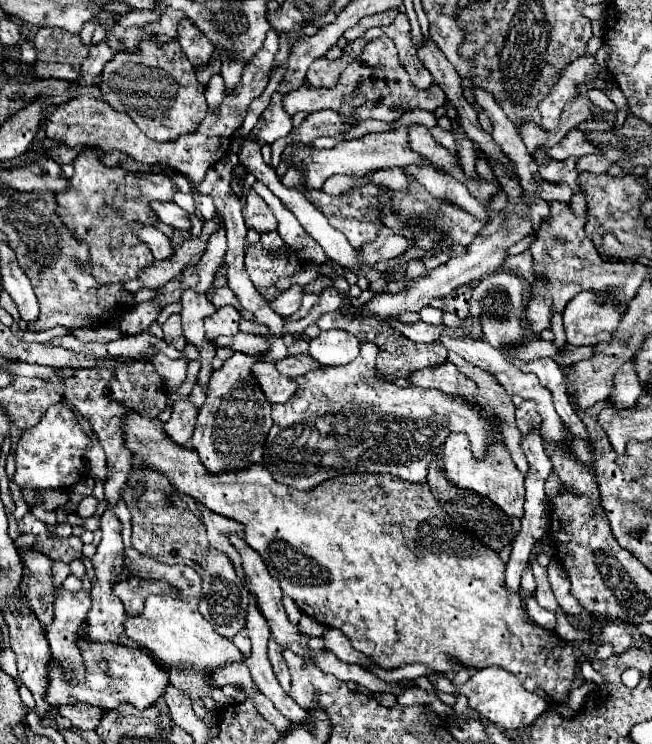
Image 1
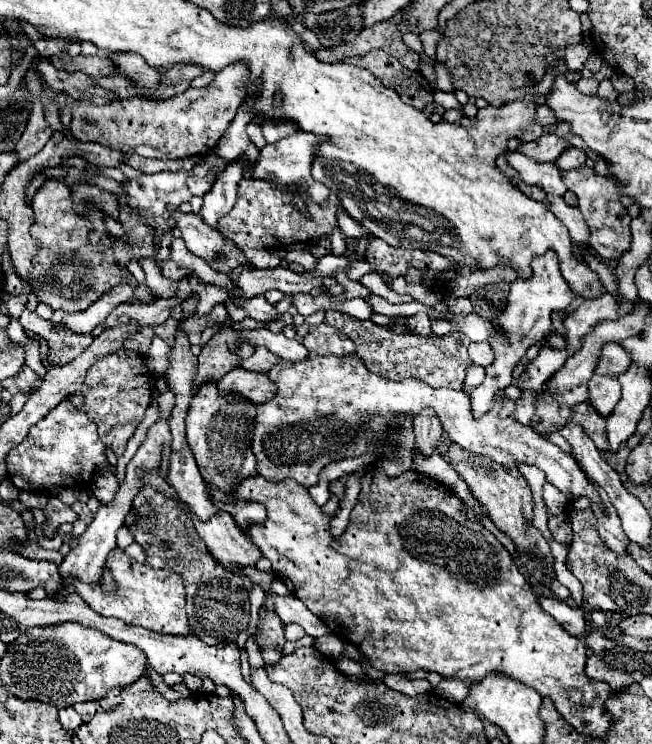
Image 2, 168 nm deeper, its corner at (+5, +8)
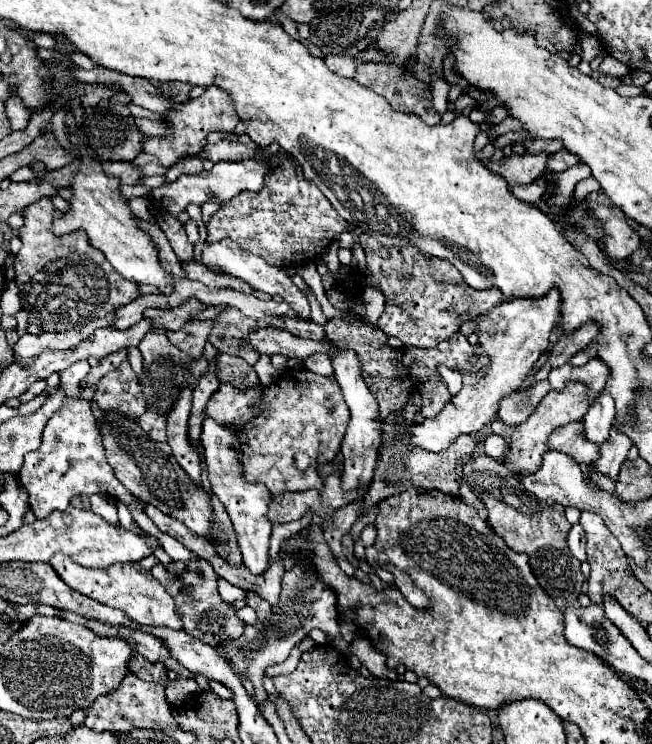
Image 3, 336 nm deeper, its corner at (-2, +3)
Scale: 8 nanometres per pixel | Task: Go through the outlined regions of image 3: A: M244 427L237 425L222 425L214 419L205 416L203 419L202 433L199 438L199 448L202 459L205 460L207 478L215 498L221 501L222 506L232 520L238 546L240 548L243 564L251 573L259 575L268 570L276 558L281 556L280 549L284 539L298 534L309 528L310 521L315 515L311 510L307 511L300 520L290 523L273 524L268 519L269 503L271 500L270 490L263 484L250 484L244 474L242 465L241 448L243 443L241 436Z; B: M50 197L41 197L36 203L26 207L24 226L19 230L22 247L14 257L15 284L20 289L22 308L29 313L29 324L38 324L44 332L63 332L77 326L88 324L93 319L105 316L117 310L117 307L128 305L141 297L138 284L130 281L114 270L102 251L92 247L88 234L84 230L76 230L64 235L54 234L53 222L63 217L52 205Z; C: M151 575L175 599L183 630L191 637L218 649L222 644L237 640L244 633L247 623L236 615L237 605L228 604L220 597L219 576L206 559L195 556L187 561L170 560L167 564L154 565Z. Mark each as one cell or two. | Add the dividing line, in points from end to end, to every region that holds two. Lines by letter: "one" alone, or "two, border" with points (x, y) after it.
A: two, border (273, 524), (269, 533), (269, 547), (267, 549), (267, 561), (269, 563)
B: one
C: one

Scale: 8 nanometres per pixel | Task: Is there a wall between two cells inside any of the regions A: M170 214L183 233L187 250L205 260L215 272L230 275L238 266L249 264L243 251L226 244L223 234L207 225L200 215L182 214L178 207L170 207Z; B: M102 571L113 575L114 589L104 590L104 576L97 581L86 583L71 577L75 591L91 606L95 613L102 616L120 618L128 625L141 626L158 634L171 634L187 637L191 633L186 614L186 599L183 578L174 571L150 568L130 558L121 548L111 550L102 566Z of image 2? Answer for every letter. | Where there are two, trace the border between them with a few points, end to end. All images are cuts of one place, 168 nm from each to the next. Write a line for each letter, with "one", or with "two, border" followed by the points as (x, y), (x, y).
A: one
B: one

